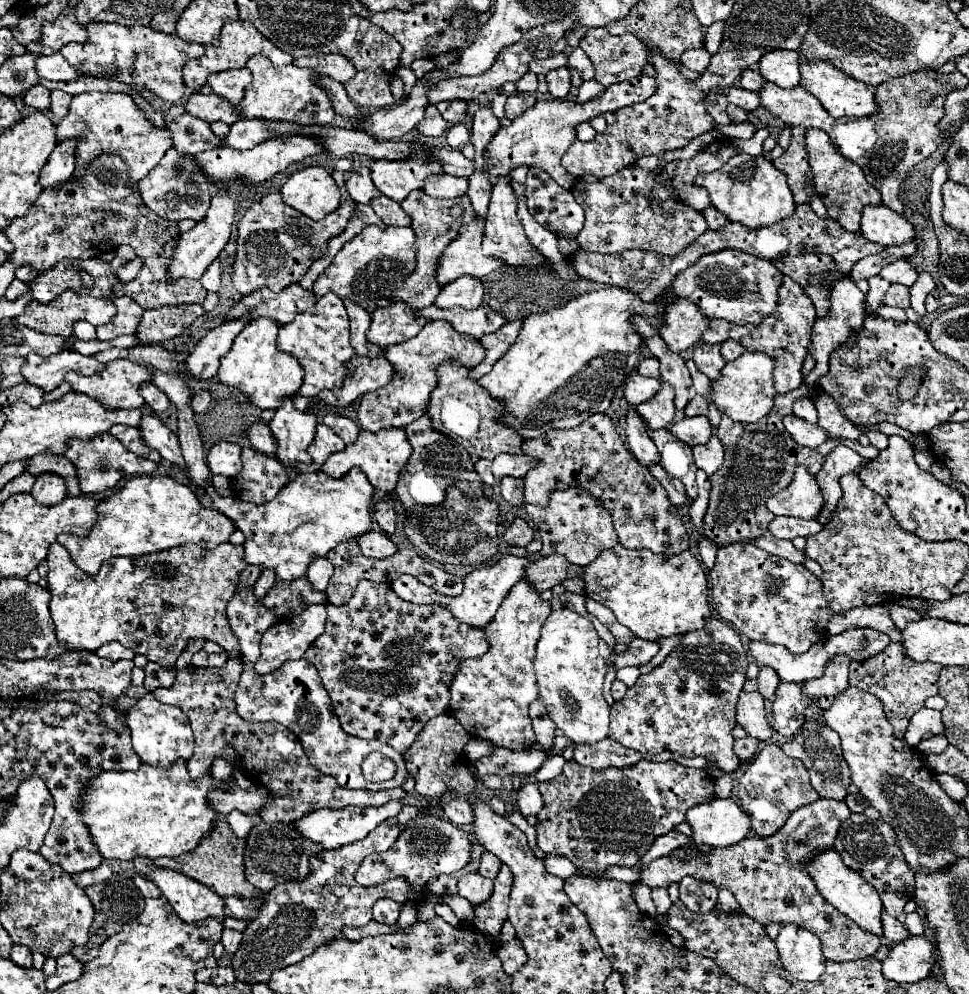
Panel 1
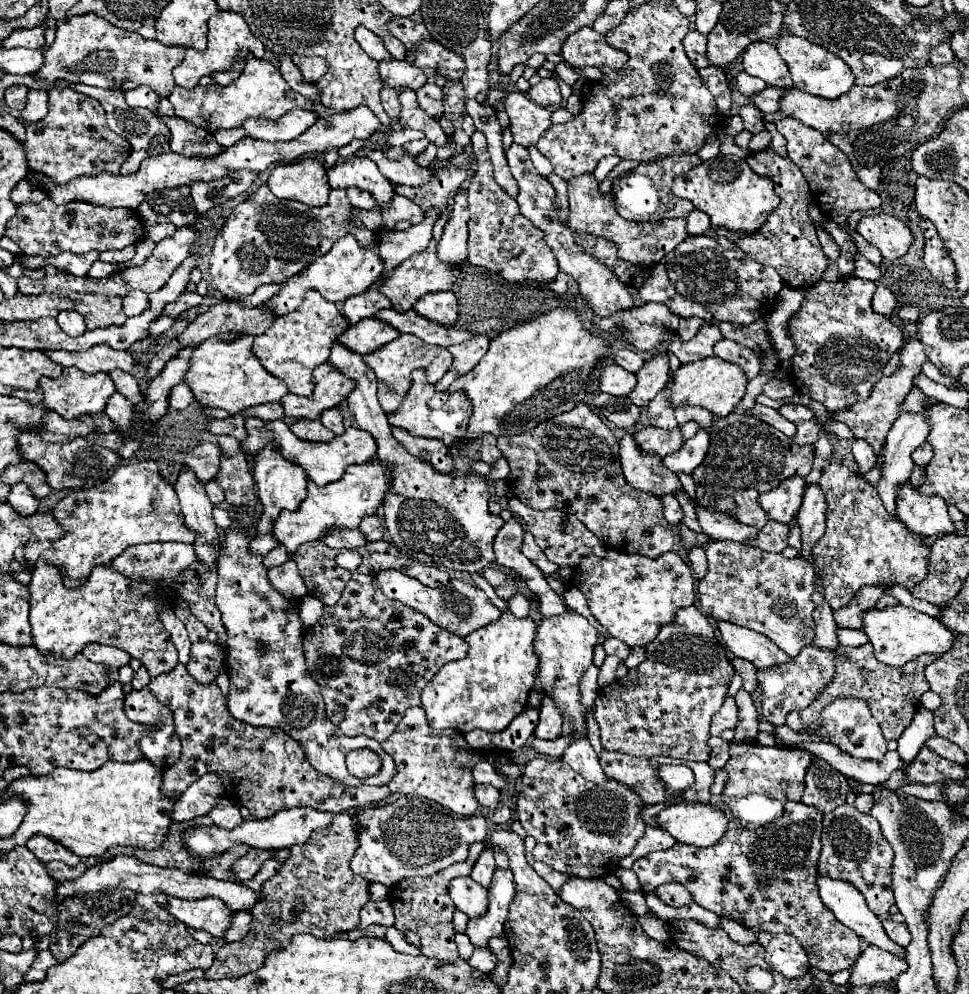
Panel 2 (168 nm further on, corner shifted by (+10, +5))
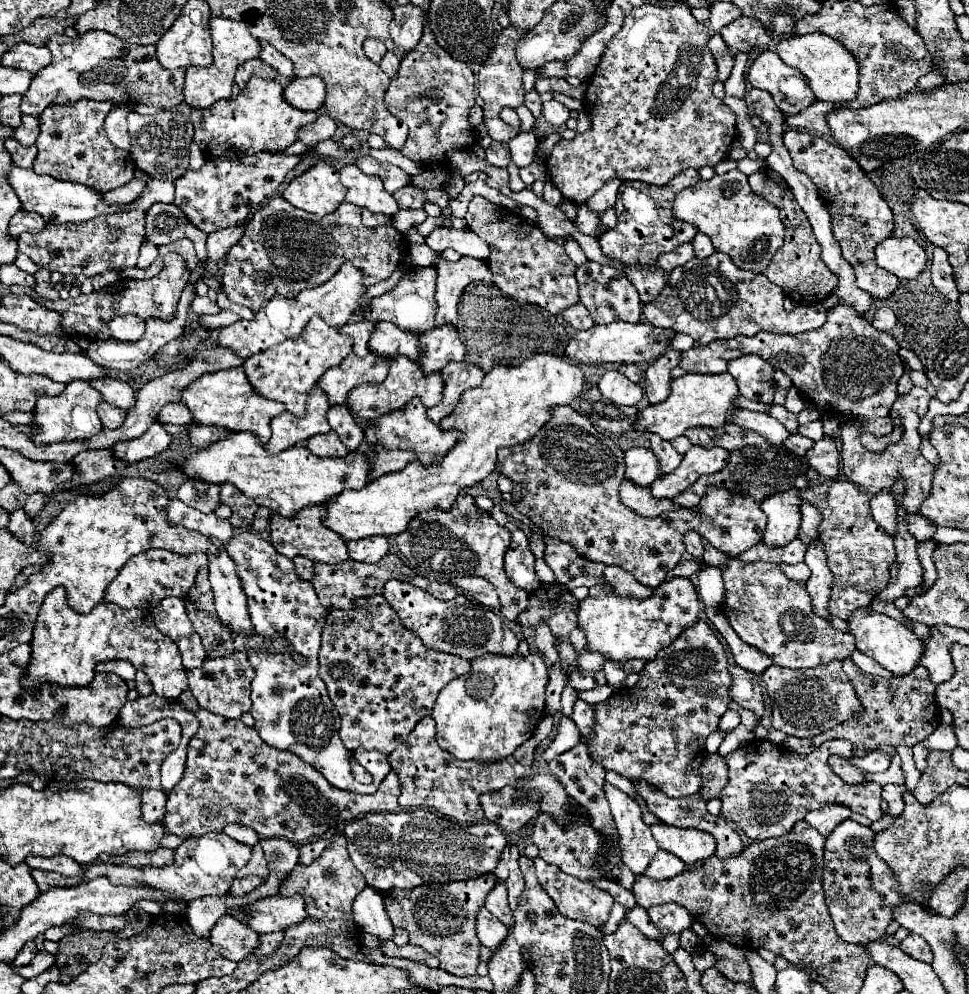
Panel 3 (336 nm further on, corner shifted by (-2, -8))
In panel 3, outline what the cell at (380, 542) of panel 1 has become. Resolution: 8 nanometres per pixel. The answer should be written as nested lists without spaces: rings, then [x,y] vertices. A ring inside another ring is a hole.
[[[309,505],[305,509],[301,509],[297,513],[297,517],[293,519],[287,519],[287,517],[281,517],[279,513],[273,513],[271,519],[269,519],[269,535],[271,535],[271,545],[287,555],[287,557],[297,557],[297,555],[303,555],[303,557],[309,557],[311,561],[319,561],[319,563],[331,563],[331,565],[337,565],[341,561],[347,561],[349,559],[349,553],[345,549],[345,541],[341,539],[341,535],[337,535],[335,531],[327,529],[323,525],[323,517],[325,517],[325,509],[319,507],[319,505]]]

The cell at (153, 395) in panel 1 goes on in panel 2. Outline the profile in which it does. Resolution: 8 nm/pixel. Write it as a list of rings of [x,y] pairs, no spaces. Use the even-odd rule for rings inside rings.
[[[109,372],[113,382],[115,382],[115,388],[119,394],[123,394],[129,402],[133,404],[141,404],[143,402],[143,392],[137,384],[137,380],[131,376],[131,374],[125,374],[125,372]]]

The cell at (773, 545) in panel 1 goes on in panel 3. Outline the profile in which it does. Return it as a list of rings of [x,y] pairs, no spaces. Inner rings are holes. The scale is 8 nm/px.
[[[629,481],[621,483],[619,501],[641,517],[657,517],[665,511],[681,509],[673,505],[673,501],[653,501],[653,497],[649,497],[649,489],[637,489],[637,485],[629,485]]]

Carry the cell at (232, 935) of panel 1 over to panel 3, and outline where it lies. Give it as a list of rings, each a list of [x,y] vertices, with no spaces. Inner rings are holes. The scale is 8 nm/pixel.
[[[265,933],[265,935],[261,935],[261,941],[259,941],[259,947],[255,949],[255,953],[271,955],[273,951],[277,951],[281,941],[283,941],[283,933]]]

